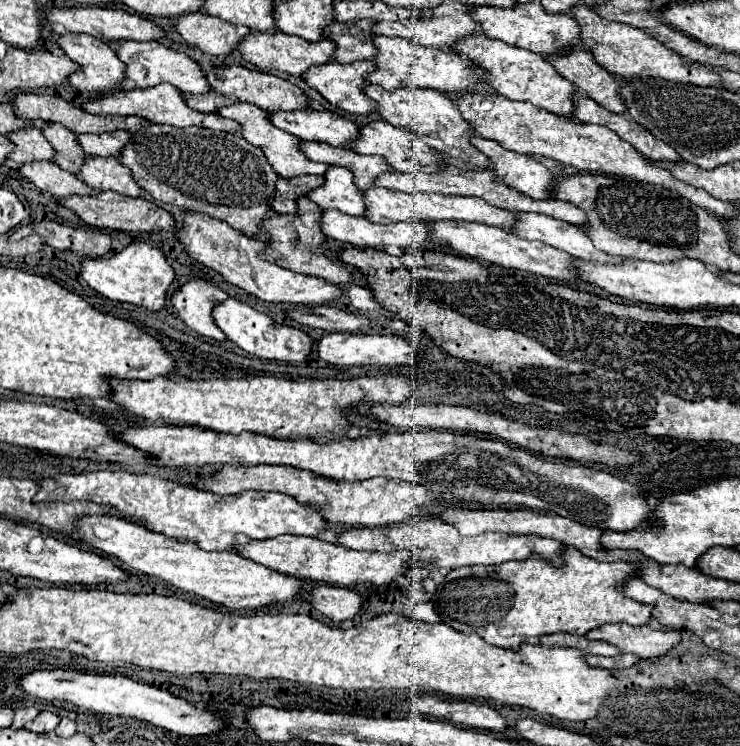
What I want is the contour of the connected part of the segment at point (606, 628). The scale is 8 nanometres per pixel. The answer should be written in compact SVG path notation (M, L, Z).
M603 624L591 630L585 638L615 644L621 652L631 652L647 660L647 658L667 656L681 642L681 632L679 630L657 630L653 626Z

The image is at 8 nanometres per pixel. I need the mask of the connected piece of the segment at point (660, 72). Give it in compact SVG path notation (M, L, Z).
M575 6L575 20L579 20L579 28L583 30L583 42L587 42L587 50L595 56L595 62L603 66L607 72L617 76L651 76L651 78L663 78L673 82L685 82L695 86L721 86L719 74L703 68L703 66L687 66L689 62L675 54L673 50L665 48L661 42L651 38L639 28L603 20L597 16L597 12L589 6Z

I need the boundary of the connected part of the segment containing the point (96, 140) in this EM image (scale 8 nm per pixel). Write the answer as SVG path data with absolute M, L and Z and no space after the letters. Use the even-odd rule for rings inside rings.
M103 132L103 134L79 134L79 146L91 156L117 156L119 150L129 142L129 132Z

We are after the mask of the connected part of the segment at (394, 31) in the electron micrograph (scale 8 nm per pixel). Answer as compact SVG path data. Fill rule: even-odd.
M445 2L439 4L435 8L413 8L417 16L411 16L403 22L375 22L375 34L383 34L383 36L403 36L409 38L415 44L421 46L433 46L433 48L441 48L441 50L449 50L449 46L469 34L475 34L479 30L479 24L475 20L471 20L471 16L465 12L465 6L459 2Z

